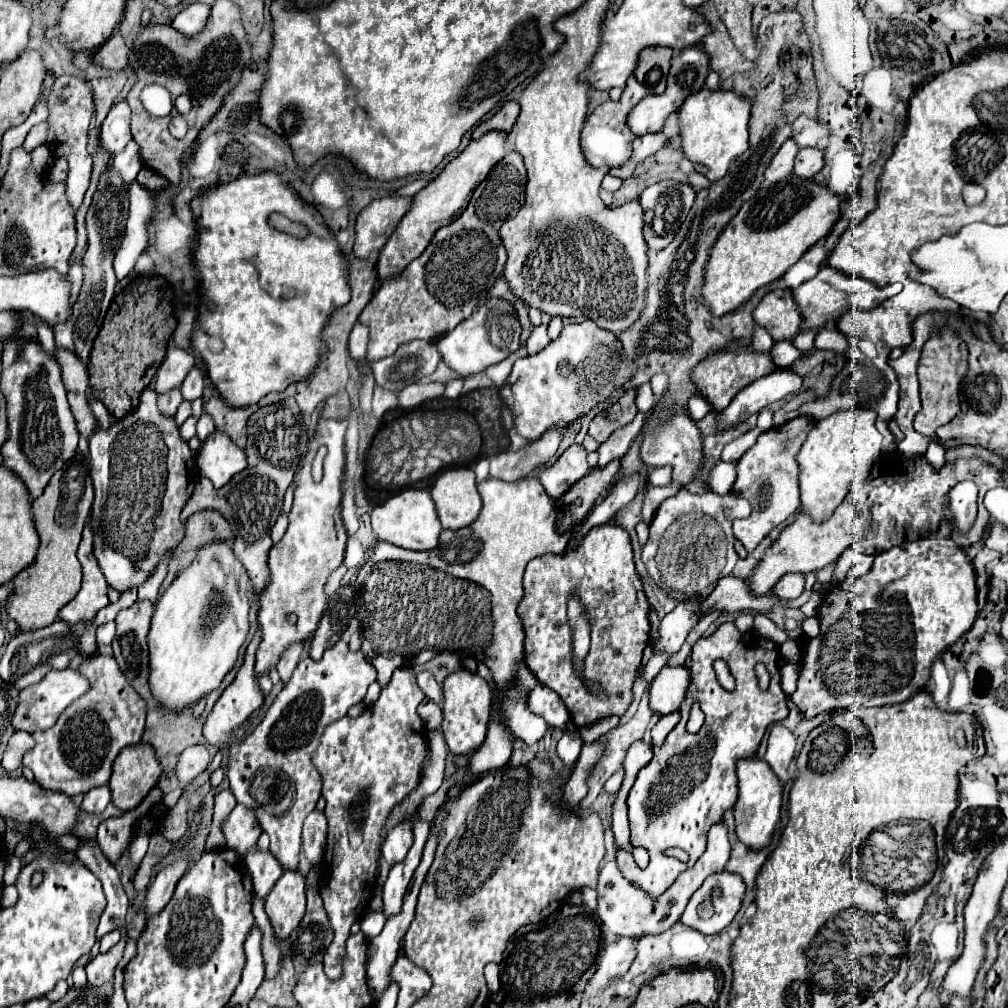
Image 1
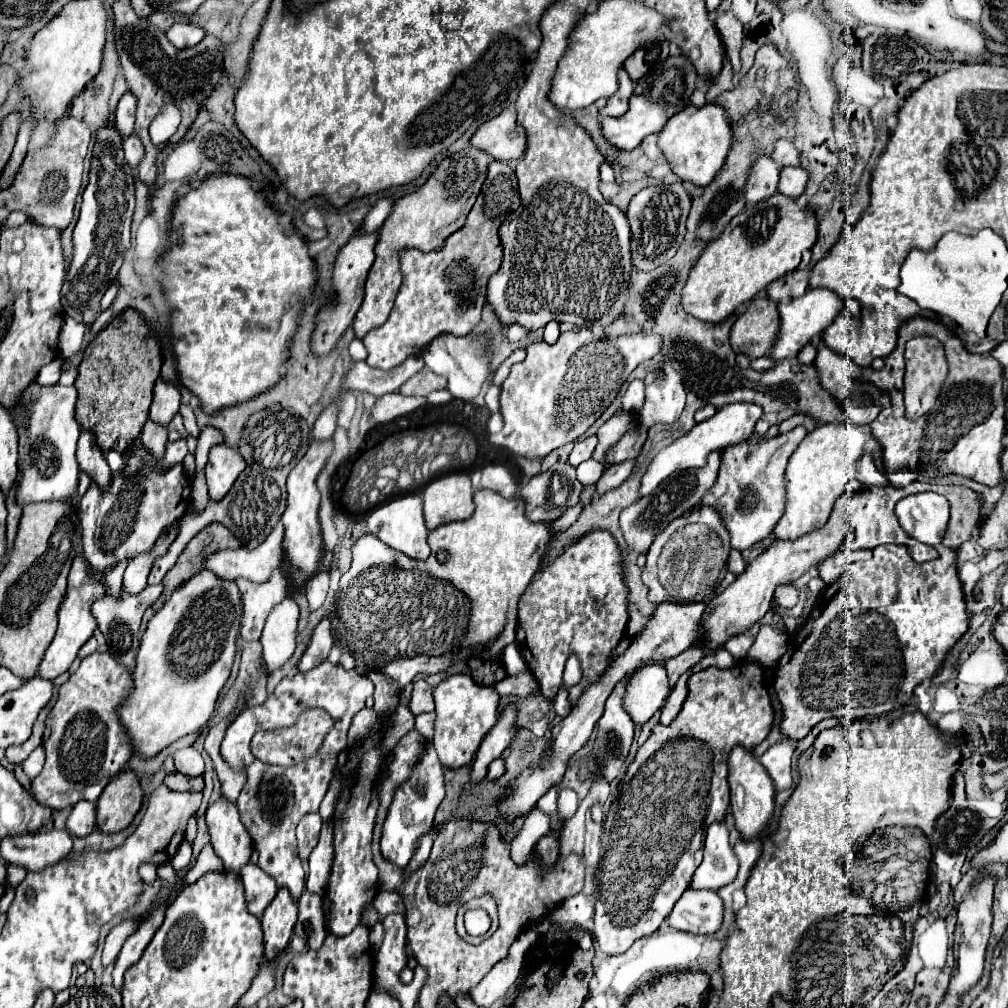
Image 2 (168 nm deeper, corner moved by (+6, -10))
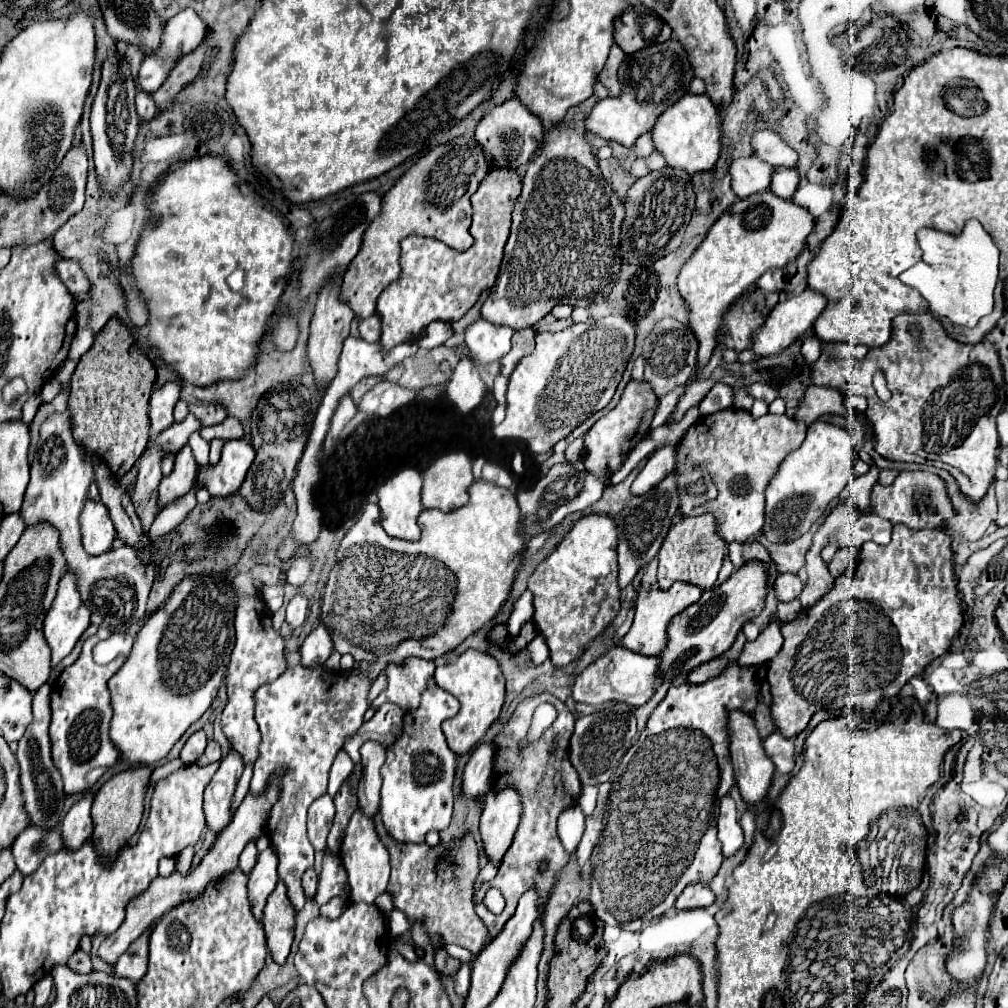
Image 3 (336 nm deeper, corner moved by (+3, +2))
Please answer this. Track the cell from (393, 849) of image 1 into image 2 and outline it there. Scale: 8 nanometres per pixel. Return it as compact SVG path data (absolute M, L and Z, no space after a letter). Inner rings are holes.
M426 741L426 747L422 751L422 759L412 767L410 777L396 789L394 801L388 809L388 817L384 821L382 829L382 855L386 861L392 861L400 867L406 867L418 847L418 841L422 835L430 833L434 827L434 815L438 811L438 805L444 799L444 767L440 765L432 741Z

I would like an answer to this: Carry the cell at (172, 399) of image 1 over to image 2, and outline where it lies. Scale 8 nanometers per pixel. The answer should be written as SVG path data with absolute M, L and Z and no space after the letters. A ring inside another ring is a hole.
M148 421L148 423L144 425L144 429L142 429L140 441L142 441L142 447L144 447L154 459L162 459L162 457L164 457L166 443L168 443L166 427L156 425L154 421Z

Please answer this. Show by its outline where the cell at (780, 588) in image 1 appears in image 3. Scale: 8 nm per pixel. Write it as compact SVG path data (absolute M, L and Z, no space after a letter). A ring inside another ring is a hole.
M781 573L775 579L773 589L775 589L775 595L779 601L793 601L799 597L799 593L803 589L803 581L793 573Z

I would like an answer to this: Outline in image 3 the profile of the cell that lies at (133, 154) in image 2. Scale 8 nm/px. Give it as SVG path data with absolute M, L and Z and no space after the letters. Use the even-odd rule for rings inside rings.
M139 91L137 97L135 97L135 105L137 105L137 115L139 115L141 123L147 123L157 115L157 107L155 107L155 103L153 103L149 93Z

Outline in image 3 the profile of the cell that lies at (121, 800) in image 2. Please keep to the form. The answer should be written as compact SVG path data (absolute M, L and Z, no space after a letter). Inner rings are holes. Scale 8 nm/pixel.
M137 767L129 771L121 771L113 775L109 781L101 785L93 799L93 845L107 855L113 855L125 841L137 831L141 817L143 817L143 803L145 803L145 793L149 785L149 775L151 771L147 767Z

